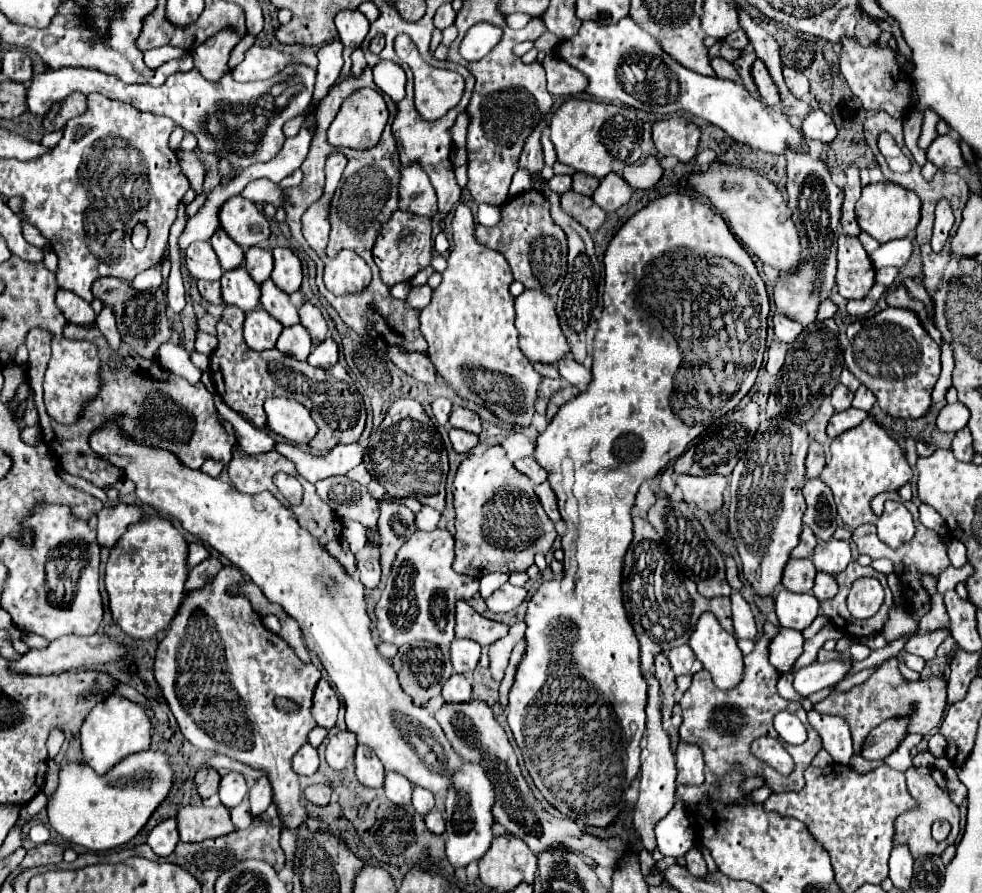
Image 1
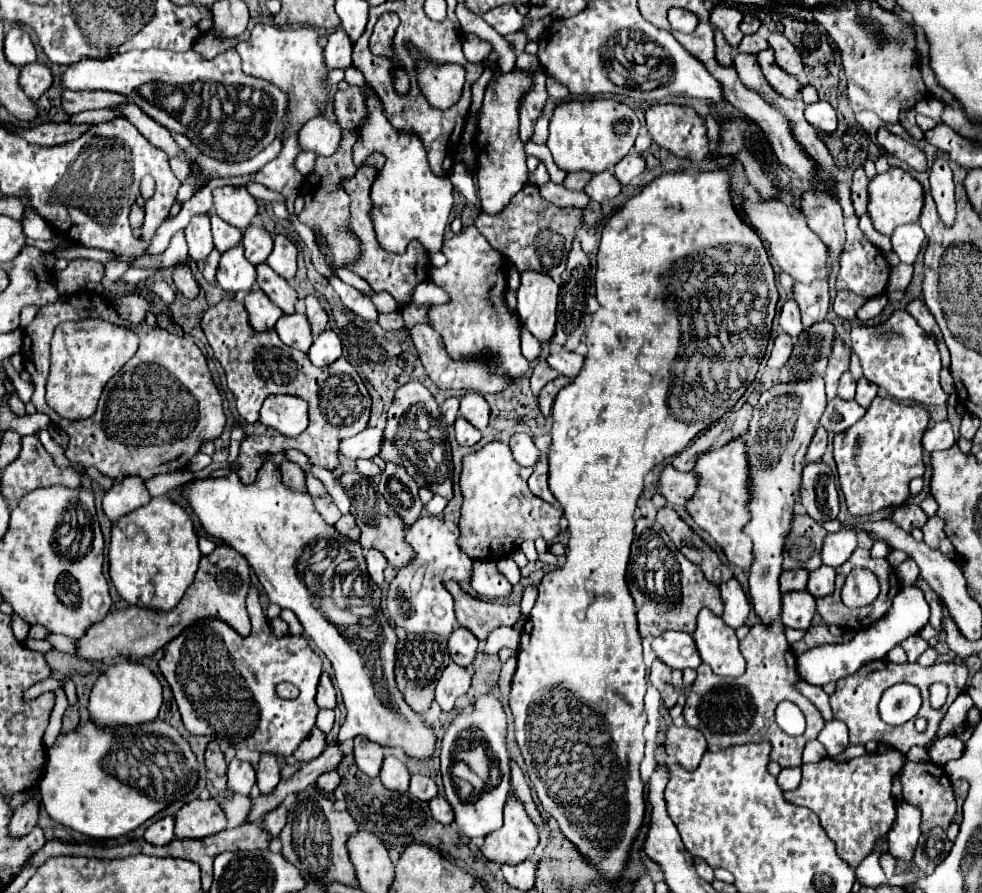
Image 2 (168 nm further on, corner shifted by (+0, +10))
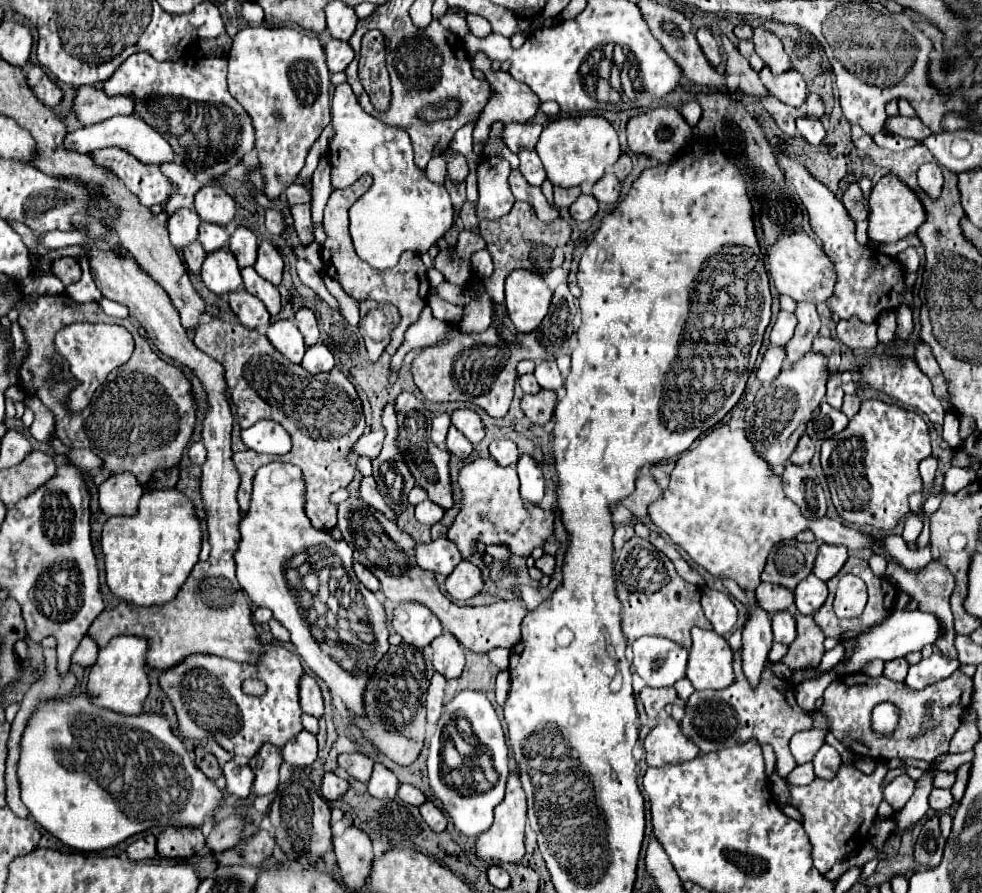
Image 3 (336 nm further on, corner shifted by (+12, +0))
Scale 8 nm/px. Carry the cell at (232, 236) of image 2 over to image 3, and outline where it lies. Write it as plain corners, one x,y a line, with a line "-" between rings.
201,222
201,226
199,226
199,242
203,244
205,252
213,252
217,248
227,246
229,232
223,226
213,226
213,224

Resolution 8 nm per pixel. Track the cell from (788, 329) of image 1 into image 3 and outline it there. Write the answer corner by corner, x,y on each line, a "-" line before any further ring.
781,310
781,312
777,314
777,320
775,320
773,328
771,328
771,336
769,336
771,344
773,344
773,346
785,346
785,344
793,338
795,326
797,326
795,314
789,314
789,312
783,312
783,310

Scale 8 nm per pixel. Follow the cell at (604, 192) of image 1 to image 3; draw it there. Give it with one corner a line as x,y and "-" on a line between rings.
581,194
571,206
569,214
575,222
587,222
597,214
597,200
591,194

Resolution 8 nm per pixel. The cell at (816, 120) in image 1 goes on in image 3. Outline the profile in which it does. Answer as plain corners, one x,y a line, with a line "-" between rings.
797,118
797,130
813,146
821,144
821,140
825,138
825,128
817,118

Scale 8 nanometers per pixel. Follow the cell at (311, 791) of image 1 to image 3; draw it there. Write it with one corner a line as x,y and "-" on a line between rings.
327,772
323,776
323,784
321,784
321,792
325,800
337,800
341,794
345,794
349,790
349,780
339,778
333,772

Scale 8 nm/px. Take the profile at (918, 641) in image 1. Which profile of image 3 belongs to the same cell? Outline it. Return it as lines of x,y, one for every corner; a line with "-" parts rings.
897,658
897,660
891,660
885,664
885,670
883,670
883,676
889,678
889,680
895,680
895,682
903,682
905,676
907,676
907,660
905,658

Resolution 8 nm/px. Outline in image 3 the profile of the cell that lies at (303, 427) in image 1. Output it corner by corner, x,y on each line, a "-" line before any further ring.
259,420
247,430
241,430
241,440
249,450
259,454
287,454
291,450
291,438
281,424
271,420

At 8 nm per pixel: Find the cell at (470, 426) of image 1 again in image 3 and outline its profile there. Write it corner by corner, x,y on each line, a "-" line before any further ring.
469,408
455,410
453,416
451,416
451,422
473,444
477,444
477,442
481,442
485,438
485,426
483,426
479,414
473,412
473,410
469,410

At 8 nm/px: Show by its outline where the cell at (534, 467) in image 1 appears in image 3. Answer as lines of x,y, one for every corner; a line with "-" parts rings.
495,440
489,444
489,454
501,466
513,466
519,460
519,448
511,440

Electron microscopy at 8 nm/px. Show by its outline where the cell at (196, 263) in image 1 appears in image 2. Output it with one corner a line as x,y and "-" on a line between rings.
199,214
193,216
189,226
185,228
185,236
187,236
187,244
189,244
189,256
199,262
205,260
211,250
213,250
213,238
211,238
211,224
209,218

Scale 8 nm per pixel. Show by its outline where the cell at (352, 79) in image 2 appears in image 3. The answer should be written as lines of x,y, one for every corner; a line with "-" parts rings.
339,84
335,88
333,100
331,100
331,114
333,114
333,126
335,126
335,138
329,146
329,164
331,164
331,184
335,188
349,188
353,182
357,182
363,174
373,176
373,186
369,192
365,192
349,210
351,220
351,238
355,244
357,254
373,268
385,270
399,262
399,256
407,250
425,254
439,238
447,234
447,230
453,226
453,204
443,184
435,184
425,176
425,170
417,168
413,162
413,148
411,138
405,130
397,126
389,126
371,114
365,114
361,110
353,90
349,84

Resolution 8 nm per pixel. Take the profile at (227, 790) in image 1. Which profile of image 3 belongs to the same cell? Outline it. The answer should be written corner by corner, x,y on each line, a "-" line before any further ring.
229,760
223,766
223,774
227,778
227,792
235,794
239,798
249,798
251,796
251,786
255,774
247,764
237,764
235,760

